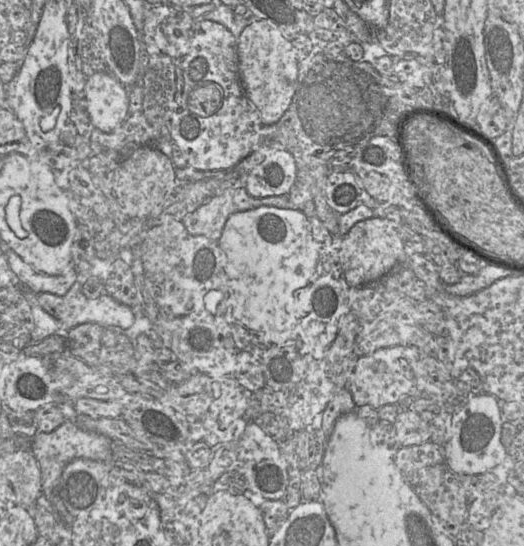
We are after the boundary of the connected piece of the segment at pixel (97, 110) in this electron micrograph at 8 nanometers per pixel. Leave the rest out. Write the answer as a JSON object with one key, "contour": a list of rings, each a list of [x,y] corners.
{"contour":[[[109,72],[85,76],[82,106],[92,125],[102,132],[115,130],[129,114],[129,88]]]}

